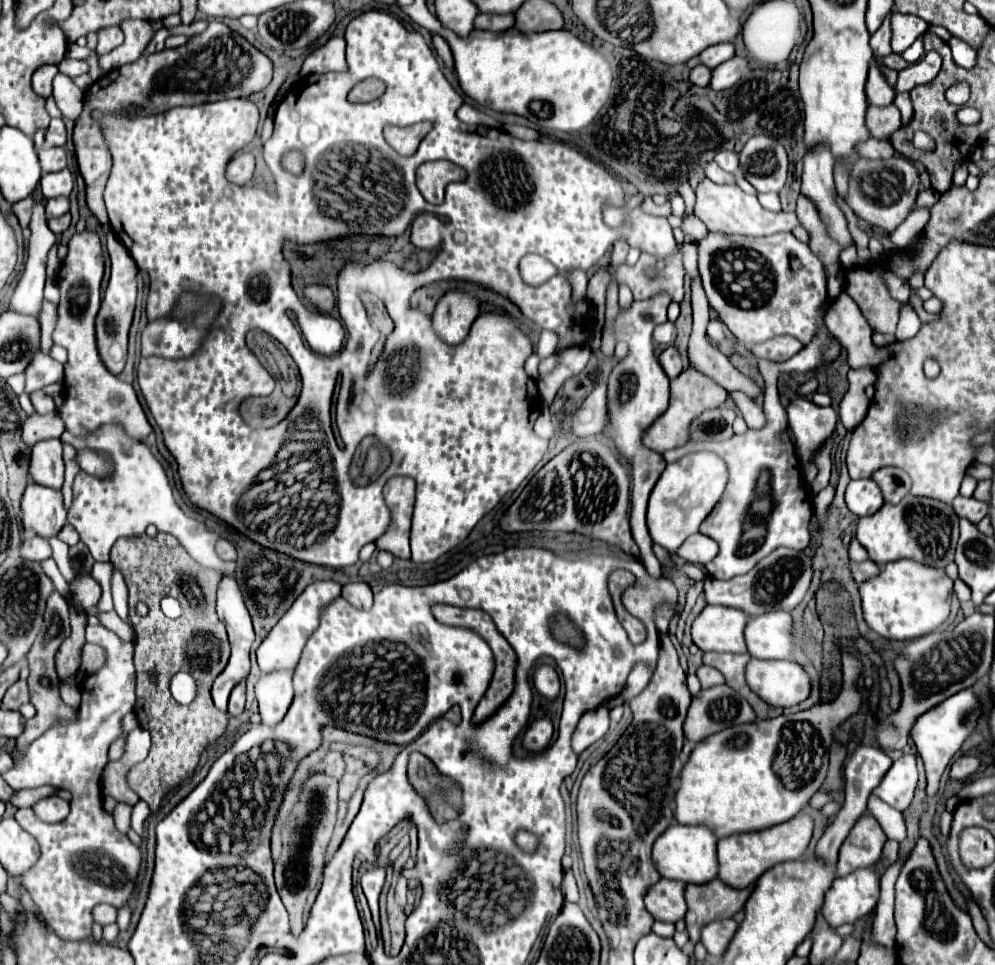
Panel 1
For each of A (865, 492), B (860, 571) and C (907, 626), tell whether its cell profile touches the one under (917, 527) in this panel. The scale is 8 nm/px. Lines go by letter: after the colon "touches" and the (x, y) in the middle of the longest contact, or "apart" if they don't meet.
A: touches (873, 513)
B: touches (875, 562)
C: touches (915, 562)

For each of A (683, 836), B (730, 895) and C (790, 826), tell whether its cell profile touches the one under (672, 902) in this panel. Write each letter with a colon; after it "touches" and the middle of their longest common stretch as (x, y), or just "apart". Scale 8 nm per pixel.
A: touches (673, 879)
B: touches (685, 901)
C: apart

